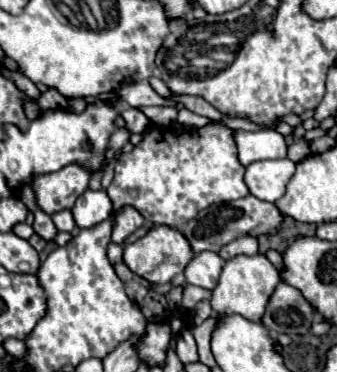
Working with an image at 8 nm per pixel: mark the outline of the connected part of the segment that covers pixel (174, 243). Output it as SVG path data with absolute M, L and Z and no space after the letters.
M154 225L144 237L124 247L124 263L132 269L132 273L144 277L150 283L168 283L176 279L192 257L194 251L184 233L168 225Z

